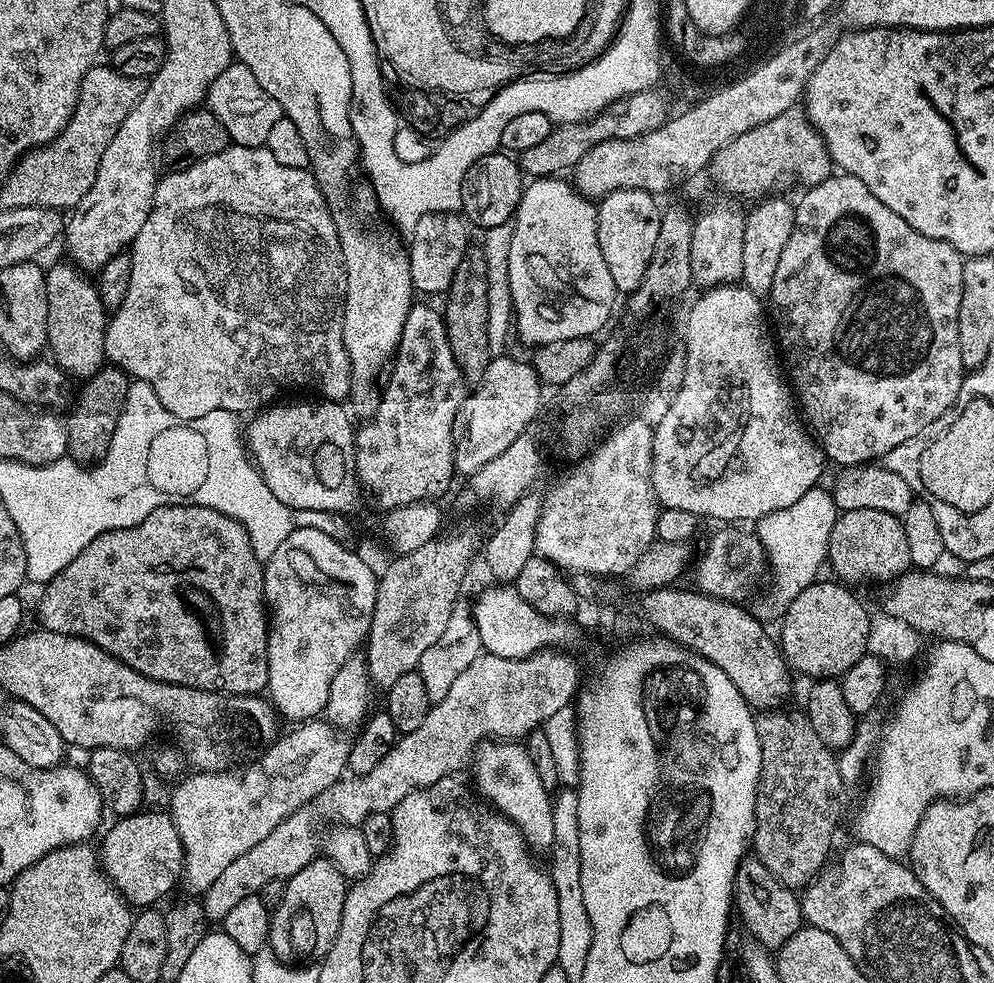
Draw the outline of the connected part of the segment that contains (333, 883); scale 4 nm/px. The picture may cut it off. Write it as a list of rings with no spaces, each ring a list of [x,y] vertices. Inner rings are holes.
[[[327,858],[314,859],[298,870],[298,874],[288,877],[282,902],[271,913],[272,925],[268,931],[267,947],[289,966],[323,960],[340,929],[349,887],[349,881]]]

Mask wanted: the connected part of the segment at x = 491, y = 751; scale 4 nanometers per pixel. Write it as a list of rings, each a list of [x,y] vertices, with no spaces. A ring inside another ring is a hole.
[[[484,742],[475,749],[474,764],[475,760],[475,791],[496,811],[519,826],[529,849],[547,853],[554,842],[553,797],[542,778],[538,778],[538,770],[527,747],[520,742]]]

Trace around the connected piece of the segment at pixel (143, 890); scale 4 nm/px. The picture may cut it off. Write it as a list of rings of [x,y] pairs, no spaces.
[[[141,810],[134,816],[117,819],[115,823],[105,834],[104,841],[98,844],[100,866],[104,869],[105,876],[125,900],[137,900],[140,906],[159,905],[156,903],[172,887],[177,887],[184,868],[184,848],[172,817],[164,810]]]

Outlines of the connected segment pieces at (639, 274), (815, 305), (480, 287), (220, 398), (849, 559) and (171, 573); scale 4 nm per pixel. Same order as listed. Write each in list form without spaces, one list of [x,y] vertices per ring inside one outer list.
[[[614,190],[609,196],[599,201],[596,210],[598,222],[598,246],[602,246],[602,259],[610,270],[610,278],[614,278],[617,293],[631,294],[640,289],[640,283],[646,278],[646,270],[650,260],[654,258],[654,246],[658,246],[658,230],[660,229],[661,205],[656,205],[657,197],[651,192],[642,190]]]
[[[833,174],[822,183],[816,184],[815,187],[807,189],[803,193],[805,196],[801,198],[800,204],[795,205],[796,221],[794,222],[794,230],[790,236],[790,242],[786,244],[786,250],[782,252],[782,259],[778,262],[778,271],[774,274],[774,286],[770,293],[770,301],[772,300],[772,308],[770,304],[770,316],[776,319],[775,339],[778,341],[779,347],[788,351],[788,364],[786,360],[786,372],[790,377],[791,383],[794,385],[795,395],[798,397],[799,407],[802,409],[803,415],[808,415],[807,423],[810,425],[811,431],[814,433],[815,439],[818,441],[825,457],[829,461],[832,460],[839,466],[860,466],[865,462],[876,462],[890,450],[900,446],[903,443],[910,442],[917,438],[923,437],[922,434],[931,426],[935,420],[940,420],[952,408],[952,403],[960,400],[960,388],[964,385],[966,369],[962,362],[962,350],[958,340],[958,324],[960,322],[960,307],[962,306],[962,286],[964,285],[964,261],[965,257],[961,256],[958,250],[954,250],[954,246],[950,246],[950,242],[942,242],[934,238],[926,238],[926,234],[918,234],[918,230],[914,230],[903,220],[898,218],[898,214],[894,214],[894,210],[890,210],[890,206],[882,206],[882,202],[878,202],[878,198],[874,198],[874,194],[867,188],[858,178],[847,174]]]
[[[469,247],[462,262],[458,262],[458,270],[447,290],[446,299],[448,301],[442,304],[442,315],[450,350],[456,354],[465,385],[478,385],[494,358],[492,336],[488,333],[488,319],[492,316],[492,296],[488,293],[488,256],[482,249]]]
[[[232,144],[218,154],[189,163],[179,170],[172,170],[165,180],[163,177],[157,183],[152,209],[146,222],[142,222],[142,230],[138,230],[132,239],[130,251],[130,290],[126,290],[122,306],[111,313],[104,354],[132,380],[141,380],[154,386],[158,402],[162,402],[170,414],[186,421],[202,418],[214,410],[252,414],[279,401],[283,397],[280,395],[284,388],[313,388],[317,397],[337,402],[349,399],[352,390],[350,358],[346,354],[346,342],[342,342],[342,318],[346,302],[346,266],[342,242],[338,238],[336,219],[328,206],[328,197],[308,168],[282,166],[282,162],[274,159],[274,154],[270,154],[267,146],[247,148],[241,144]]]
[[[850,510],[849,512],[837,515],[836,525],[830,534],[828,543],[827,563],[837,572],[841,581],[849,585],[857,586],[863,580],[888,580],[895,582],[913,567],[910,558],[910,542],[904,529],[901,517],[891,516],[882,510]]]
[[[168,504],[165,508],[154,509],[141,524],[132,528],[104,532],[98,538],[94,538],[90,546],[83,548],[78,558],[70,562],[70,566],[66,566],[53,580],[43,585],[42,592],[44,597],[40,600],[39,627],[43,631],[88,640],[150,679],[201,688],[217,694],[229,692],[232,696],[252,696],[255,692],[263,693],[267,689],[270,620],[266,615],[264,599],[264,564],[256,557],[247,530],[234,518],[218,510],[197,504]]]

